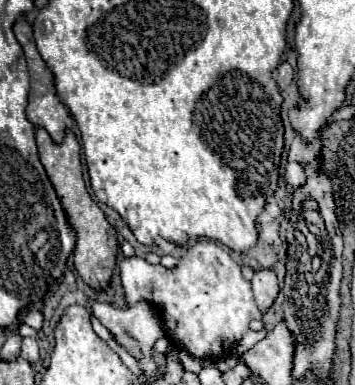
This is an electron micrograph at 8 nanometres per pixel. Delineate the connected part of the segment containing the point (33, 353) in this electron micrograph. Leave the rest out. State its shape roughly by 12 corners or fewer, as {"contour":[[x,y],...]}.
{"contour":[[23,338],[21,356],[35,364],[39,346],[35,338]]}

